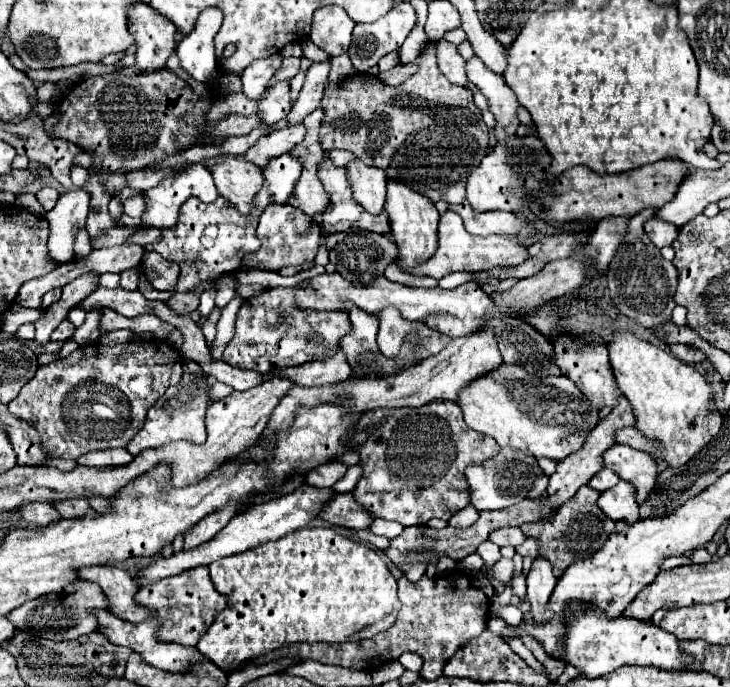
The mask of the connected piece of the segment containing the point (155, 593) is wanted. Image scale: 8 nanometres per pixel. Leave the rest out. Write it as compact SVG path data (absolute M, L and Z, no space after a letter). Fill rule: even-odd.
M196 566L194 570L186 570L186 574L178 574L174 578L164 578L162 582L154 582L144 586L134 596L136 604L154 612L154 620L158 620L158 640L174 642L180 646L196 646L200 636L210 628L216 614L226 606L226 596L218 594L208 566Z

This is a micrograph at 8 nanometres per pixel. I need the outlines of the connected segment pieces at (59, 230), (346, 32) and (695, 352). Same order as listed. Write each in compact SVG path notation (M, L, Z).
M74 190L60 196L54 210L46 212L44 218L50 222L48 236L48 254L56 264L74 262L74 240L76 234L86 226L90 196L84 190Z
M338 6L318 8L312 20L310 40L330 56L340 56L350 48L354 22Z
M670 344L670 352L672 352L678 360L682 360L682 362L686 362L686 364L698 364L698 362L706 360L706 356L704 356L698 348L686 346L686 344Z

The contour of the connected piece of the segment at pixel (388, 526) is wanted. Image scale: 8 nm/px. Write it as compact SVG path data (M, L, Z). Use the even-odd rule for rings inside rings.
M376 518L372 524L370 524L370 532L374 532L376 536L386 536L386 538L396 538L400 532L402 532L402 524L398 522L390 522L390 520L380 520Z

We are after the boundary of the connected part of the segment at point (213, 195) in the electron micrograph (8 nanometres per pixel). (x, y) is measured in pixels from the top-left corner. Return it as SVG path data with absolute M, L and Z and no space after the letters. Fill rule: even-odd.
M190 164L184 172L178 172L174 178L166 178L162 180L154 190L146 190L144 198L146 198L146 212L142 216L142 222L146 226L156 226L156 228L172 228L178 220L178 210L182 206L182 202L186 202L190 196L196 196L204 202L214 202L218 198L218 190L214 186L212 174L210 170L206 170L200 164Z

